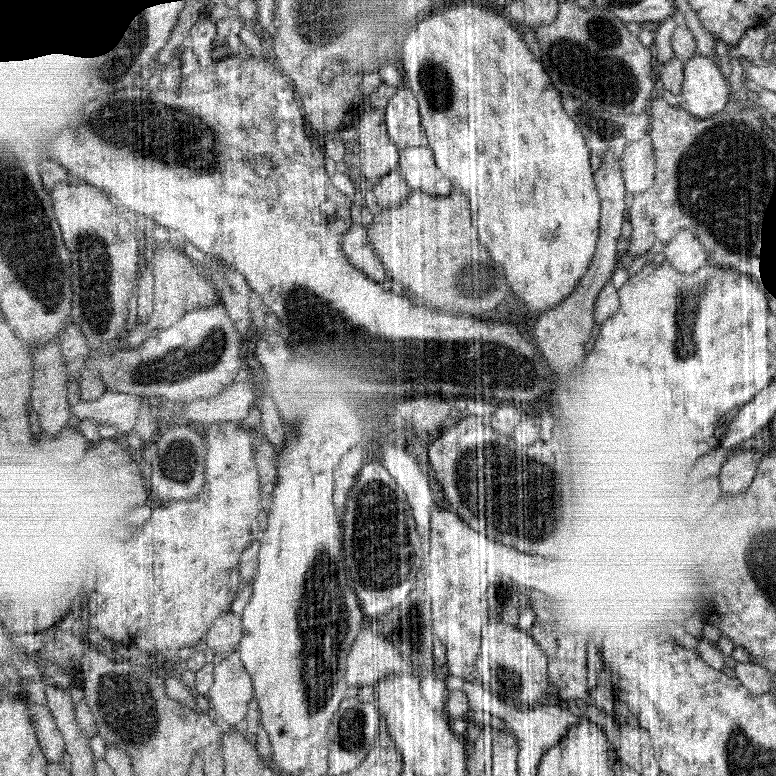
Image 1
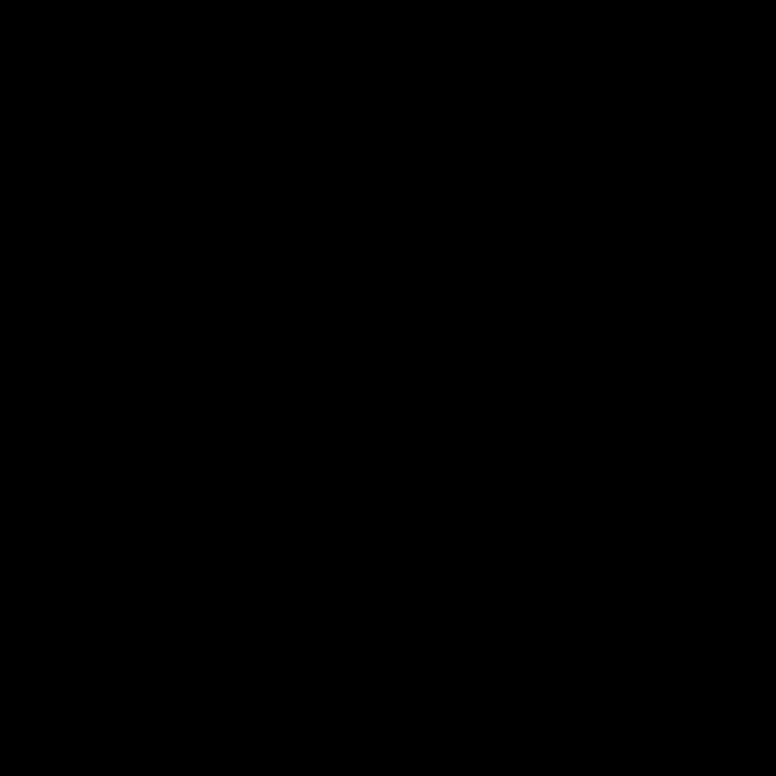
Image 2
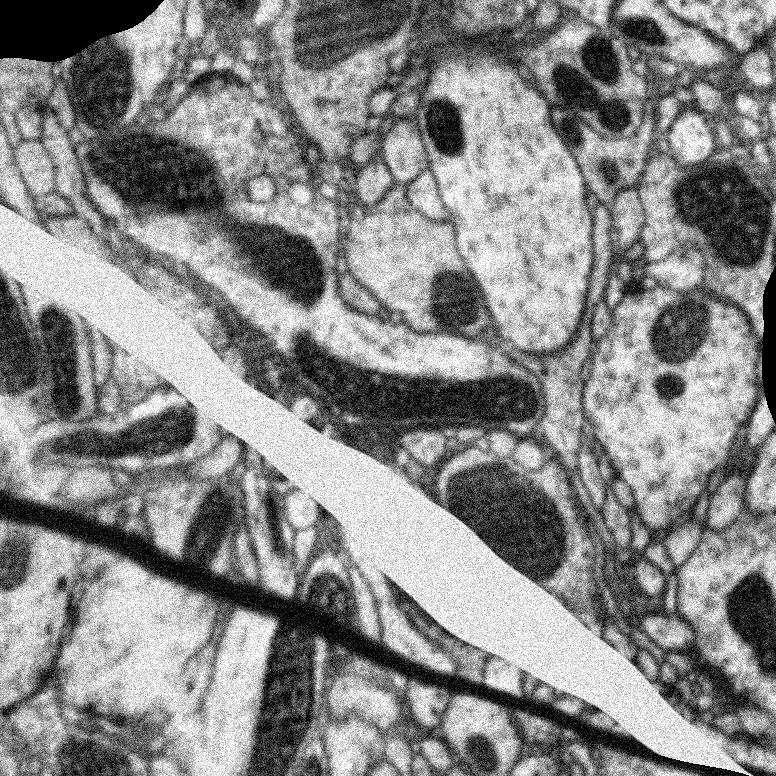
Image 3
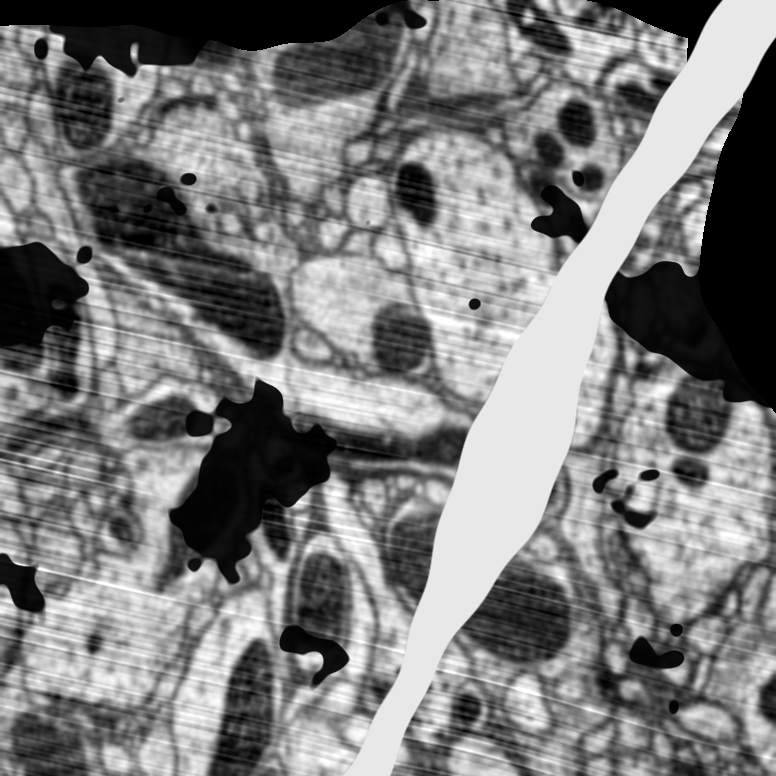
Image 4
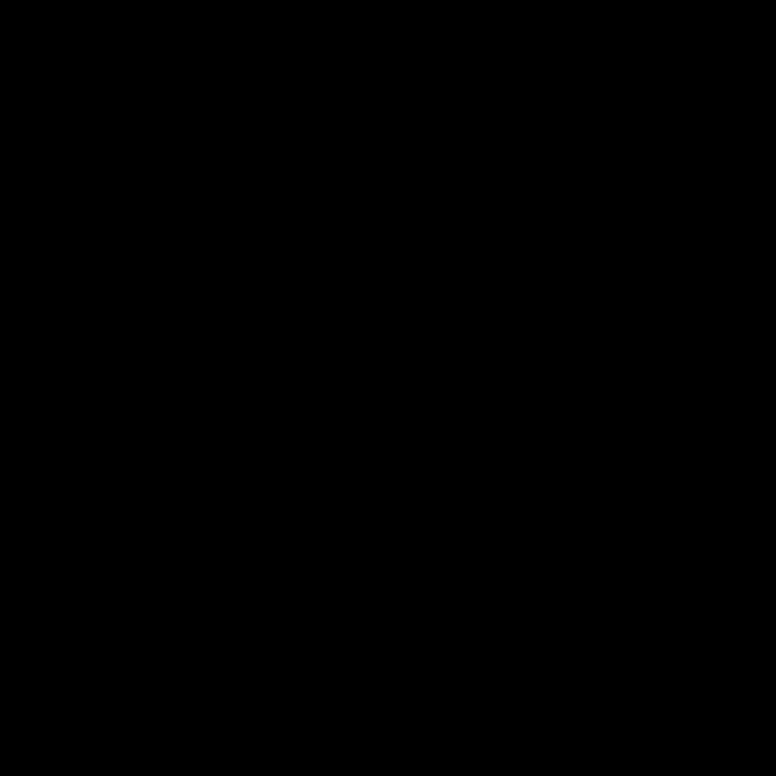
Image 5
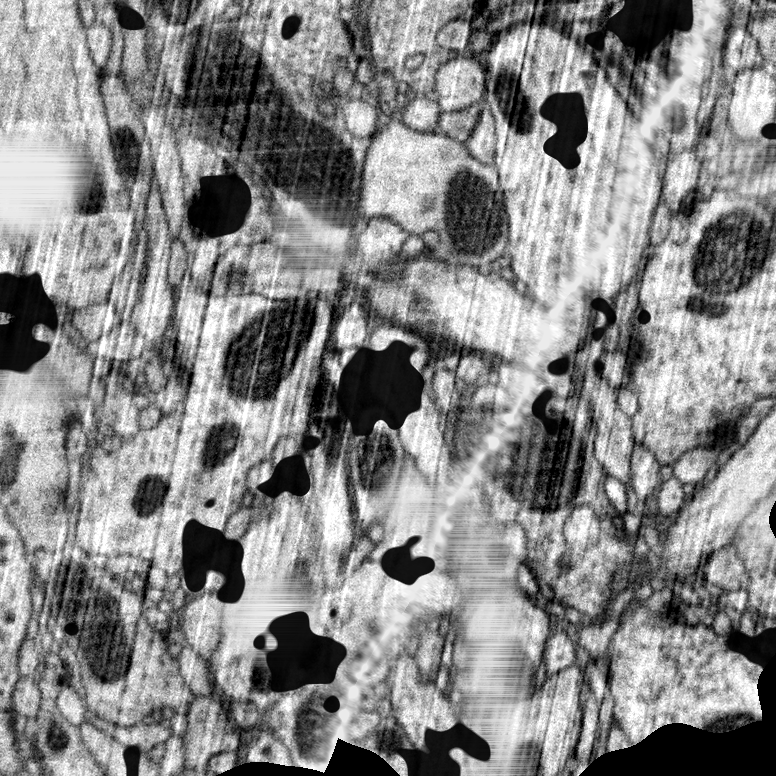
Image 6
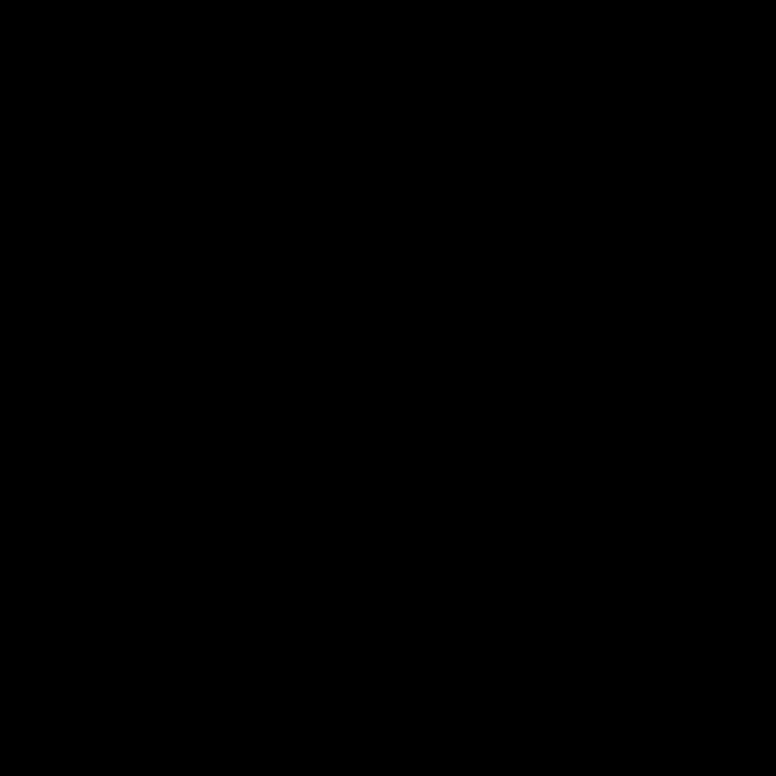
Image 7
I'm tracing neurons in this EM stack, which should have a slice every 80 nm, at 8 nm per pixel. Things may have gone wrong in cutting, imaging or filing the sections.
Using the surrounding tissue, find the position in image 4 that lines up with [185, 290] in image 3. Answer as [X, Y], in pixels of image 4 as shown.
[155, 322]

